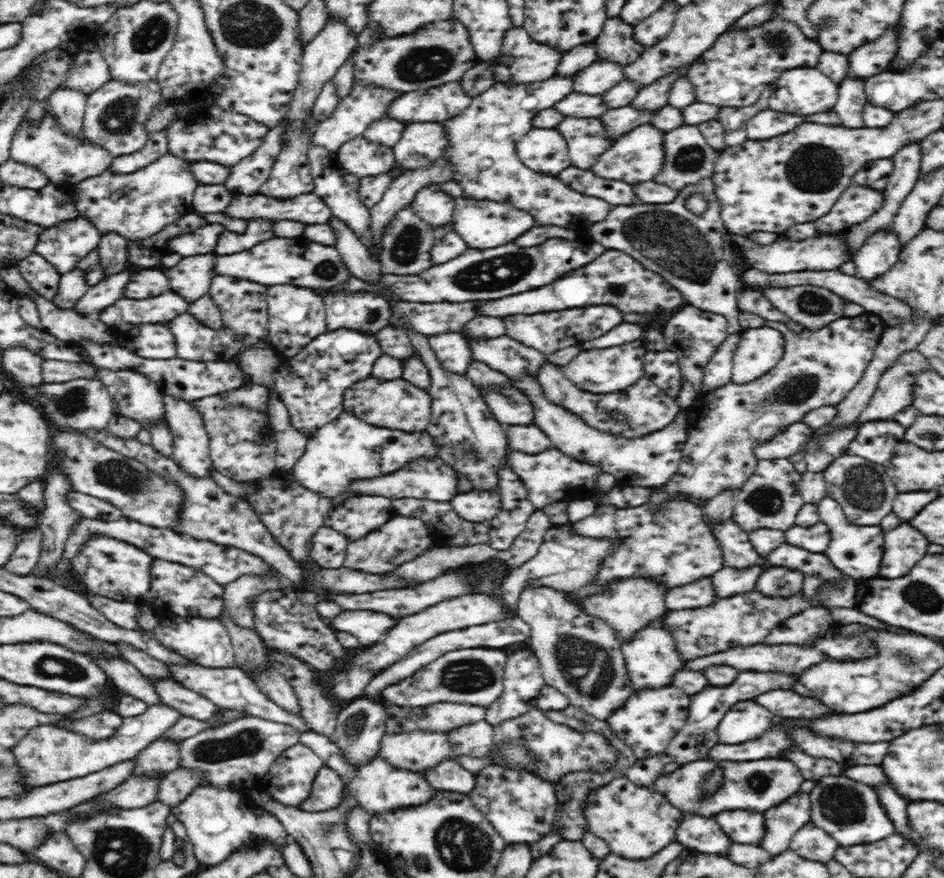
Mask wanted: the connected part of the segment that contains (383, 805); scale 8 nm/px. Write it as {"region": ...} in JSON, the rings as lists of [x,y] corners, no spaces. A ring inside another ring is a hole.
{"region":[[[301,732],[299,743],[311,748],[323,761],[326,767],[335,770],[345,781],[345,792],[349,798],[366,809],[371,816],[380,812],[398,810],[404,806],[420,806],[426,804],[437,790],[418,772],[394,768],[388,760],[377,755],[364,766],[352,766],[344,758],[341,750],[336,746],[332,737],[324,736],[320,732]]]}

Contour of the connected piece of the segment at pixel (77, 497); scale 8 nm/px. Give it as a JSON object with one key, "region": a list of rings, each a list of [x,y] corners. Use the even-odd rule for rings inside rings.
{"region":[[[72,491],[66,495],[65,500],[84,517],[102,521],[117,521],[124,518],[122,511],[113,504],[100,500],[95,496],[85,495]]]}

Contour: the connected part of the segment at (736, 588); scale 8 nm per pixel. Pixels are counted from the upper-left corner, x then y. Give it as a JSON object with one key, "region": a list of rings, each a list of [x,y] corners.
{"region":[[[761,565],[740,568],[740,570],[729,566],[722,567],[711,577],[716,597],[724,599],[751,592],[762,571],[764,570]]]}

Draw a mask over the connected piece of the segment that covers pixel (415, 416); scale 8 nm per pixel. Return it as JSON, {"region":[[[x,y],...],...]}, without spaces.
{"region":[[[368,378],[352,384],[343,395],[344,411],[352,413],[368,424],[378,428],[389,428],[401,434],[421,431],[430,424],[432,399],[428,391],[422,390],[410,382]]]}

